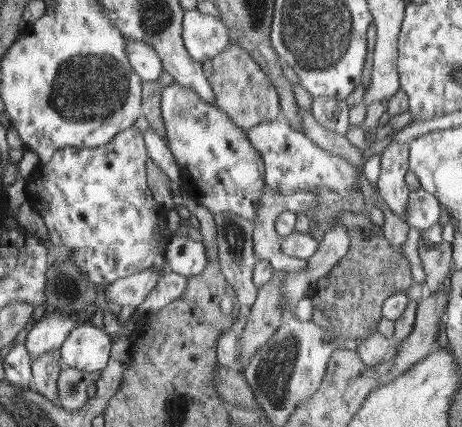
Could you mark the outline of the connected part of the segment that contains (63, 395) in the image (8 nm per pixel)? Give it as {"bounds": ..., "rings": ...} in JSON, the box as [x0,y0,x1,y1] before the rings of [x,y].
{"bounds":[58,367,100,410],"rings":[[[70,367],[62,368],[58,378],[58,404],[67,410],[82,409],[86,405],[86,389],[100,378],[100,371],[90,373]]]}

